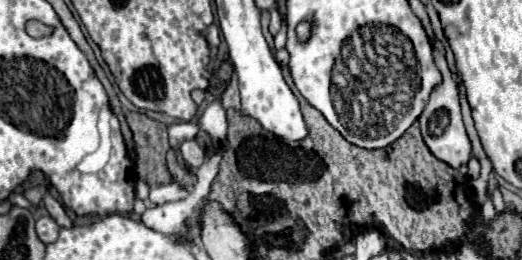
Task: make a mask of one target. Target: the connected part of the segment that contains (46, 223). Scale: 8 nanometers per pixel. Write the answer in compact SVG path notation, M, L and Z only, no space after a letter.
M43 216L35 224L36 234L44 244L52 244L54 240L58 240L58 230L60 226L50 218L50 216Z

